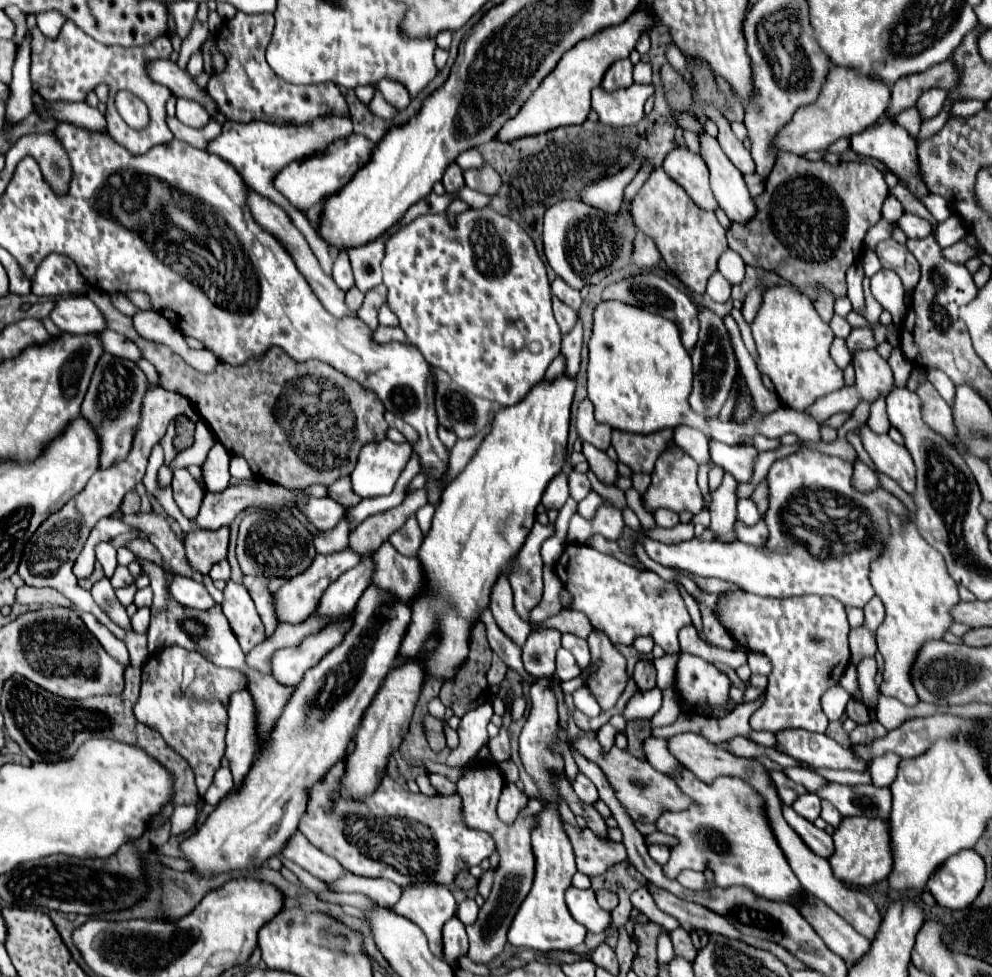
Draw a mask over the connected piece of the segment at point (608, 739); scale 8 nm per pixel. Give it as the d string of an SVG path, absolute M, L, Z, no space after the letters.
M604 724L598 732L596 732L596 740L600 742L602 750L604 752L610 752L610 748L614 746L614 736L616 736L618 730L614 730L610 724Z

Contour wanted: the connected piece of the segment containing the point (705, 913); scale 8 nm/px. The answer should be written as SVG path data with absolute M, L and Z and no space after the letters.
M630 870L630 874L640 878L640 880L644 880L644 884L650 888L650 894L654 896L654 902L658 904L658 908L668 912L668 914L672 914L674 918L678 918L680 926L686 928L688 932L690 932L690 928L694 928L694 930L716 932L716 934L722 934L722 936L734 938L734 940L742 938L742 934L734 928L734 924L728 918L708 910L702 904L686 902L686 900L682 900L682 898L678 898L678 896L666 892L666 890L658 890L650 882L646 882L646 878L642 878L642 874L638 874L636 870Z

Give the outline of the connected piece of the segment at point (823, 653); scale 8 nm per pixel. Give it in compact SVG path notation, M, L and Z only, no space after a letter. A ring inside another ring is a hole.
M734 590L718 594L714 616L742 648L768 656L772 664L764 706L750 716L752 730L772 732L804 728L810 732L824 732L828 718L820 698L828 688L840 682L850 664L850 624L846 618L846 606L830 596L778 600ZM814 636L818 636L818 642Z

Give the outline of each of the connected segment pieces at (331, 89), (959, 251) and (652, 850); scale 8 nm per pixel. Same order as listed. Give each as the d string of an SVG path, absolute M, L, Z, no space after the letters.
M236 12L236 16L224 22L216 32L216 44L220 52L228 58L228 68L218 75L212 75L207 91L218 102L220 112L228 120L250 122L250 120L266 120L274 124L306 124L322 114L346 112L346 100L340 94L336 84L318 84L318 86L294 86L278 78L274 70L270 70L264 52L274 34L274 16L272 14L244 14Z
M956 242L956 244L942 250L942 256L948 262L956 262L956 264L964 264L966 260L974 258L974 254L976 254L976 250L972 246L968 246L966 242Z
M650 844L648 846L648 854L658 862L658 864L666 864L668 856L670 856L670 846L666 844Z

